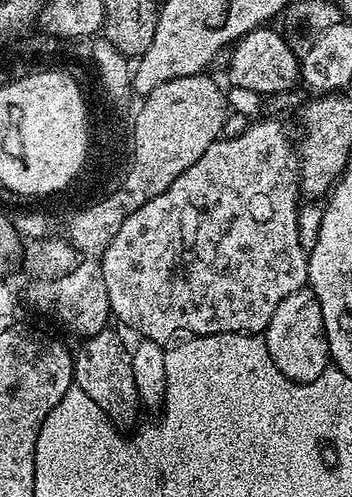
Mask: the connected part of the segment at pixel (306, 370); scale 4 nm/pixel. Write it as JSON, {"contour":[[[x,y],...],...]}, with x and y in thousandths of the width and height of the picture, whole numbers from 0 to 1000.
{"contour":[[[881,577],[852,579],[793,612],[790,624],[778,624],[778,640],[767,640],[744,682],[759,692],[767,720],[778,720],[790,744],[827,765],[878,773],[920,748],[935,746],[938,718],[915,616]]]}

